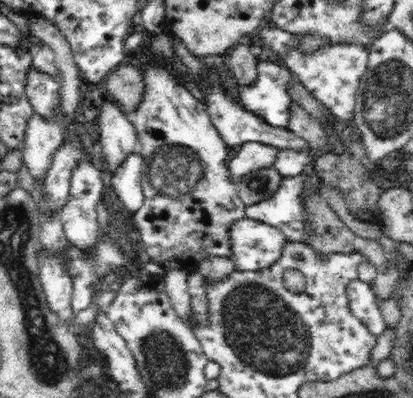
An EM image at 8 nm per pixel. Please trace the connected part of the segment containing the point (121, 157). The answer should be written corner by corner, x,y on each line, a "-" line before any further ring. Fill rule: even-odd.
105,101
99,121
101,139
97,152
102,154
102,161
109,175
115,173
121,163
140,148
135,128
117,106
119,105
111,105
111,102

